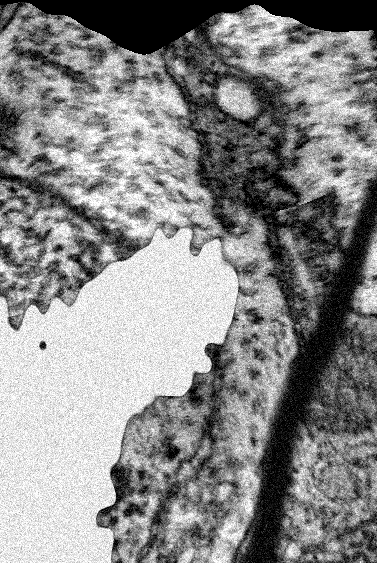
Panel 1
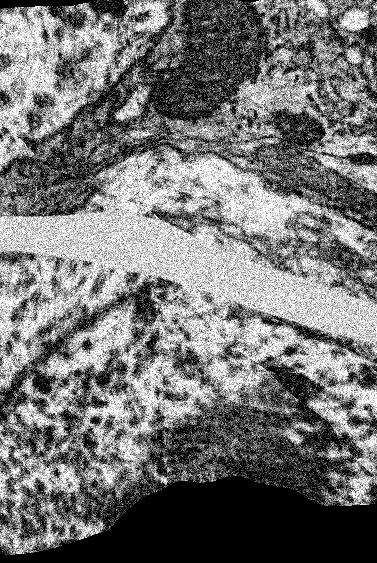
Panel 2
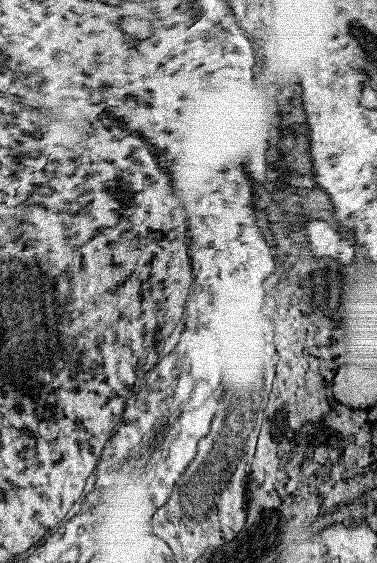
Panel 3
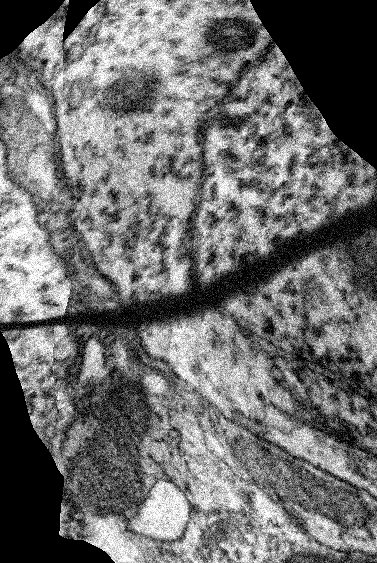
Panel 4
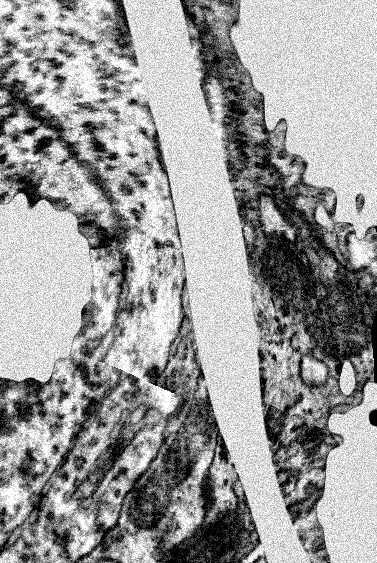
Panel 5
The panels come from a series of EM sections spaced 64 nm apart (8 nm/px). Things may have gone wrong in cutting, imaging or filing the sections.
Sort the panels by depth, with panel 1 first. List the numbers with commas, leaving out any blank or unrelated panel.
1, 2, 5, 3, 4

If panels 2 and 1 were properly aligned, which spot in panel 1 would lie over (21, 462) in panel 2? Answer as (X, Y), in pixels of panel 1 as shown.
(2, 217)

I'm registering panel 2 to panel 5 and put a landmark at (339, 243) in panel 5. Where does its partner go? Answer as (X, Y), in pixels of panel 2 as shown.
(145, 39)

